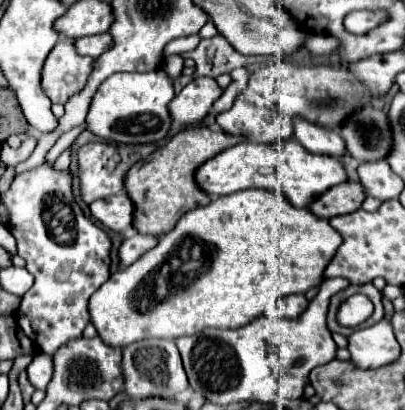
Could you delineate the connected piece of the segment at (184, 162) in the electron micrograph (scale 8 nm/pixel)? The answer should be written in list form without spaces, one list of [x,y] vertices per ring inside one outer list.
[[[186,127],[178,135],[174,135],[168,145],[156,149],[152,155],[148,155],[144,161],[138,161],[126,175],[126,191],[132,201],[136,201],[136,213],[134,213],[134,227],[140,233],[152,233],[152,235],[164,235],[174,229],[178,219],[202,205],[210,203],[210,195],[204,193],[196,183],[196,169],[202,165],[202,161],[208,161],[212,155],[218,155],[220,151],[246,141],[246,137],[232,137],[222,131],[210,131],[208,127]]]

